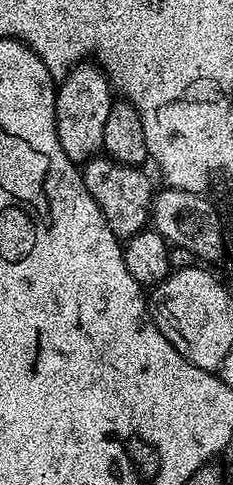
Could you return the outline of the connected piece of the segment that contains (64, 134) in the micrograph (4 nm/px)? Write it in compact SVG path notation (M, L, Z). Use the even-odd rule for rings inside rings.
M78 63L56 86L55 119L59 147L67 151L67 159L84 163L102 152L103 126L115 100L105 70L96 63Z

